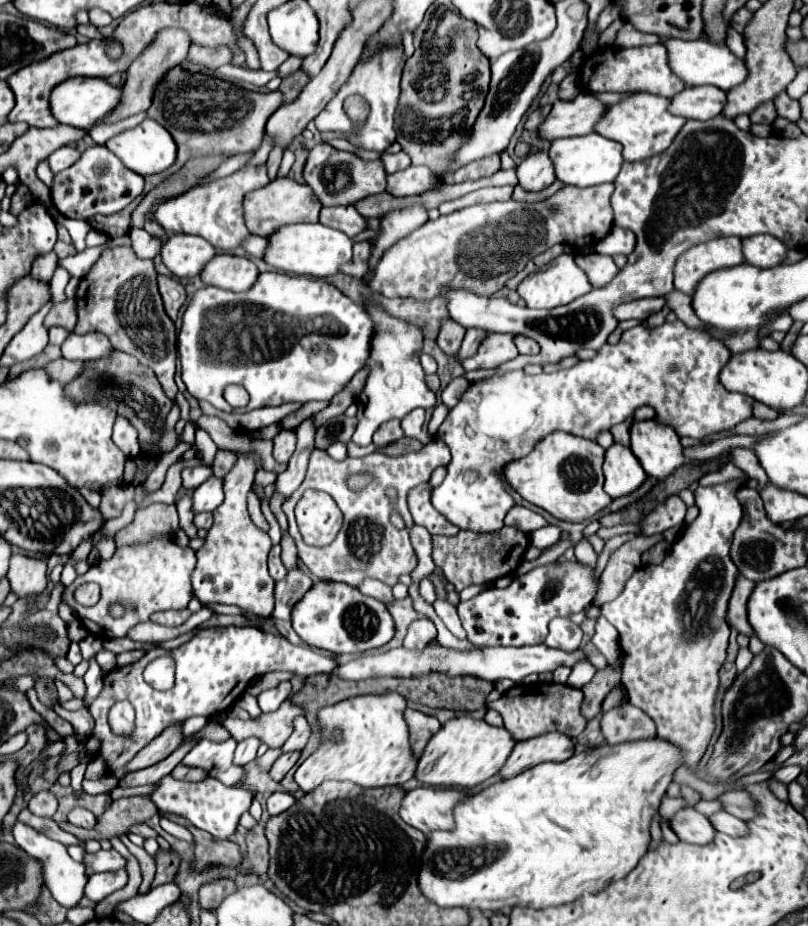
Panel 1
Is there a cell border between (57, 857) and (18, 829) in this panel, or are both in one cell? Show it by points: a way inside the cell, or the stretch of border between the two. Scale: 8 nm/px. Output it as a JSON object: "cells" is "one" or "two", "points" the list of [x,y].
{"cells":"one","points":[[38,841]]}

